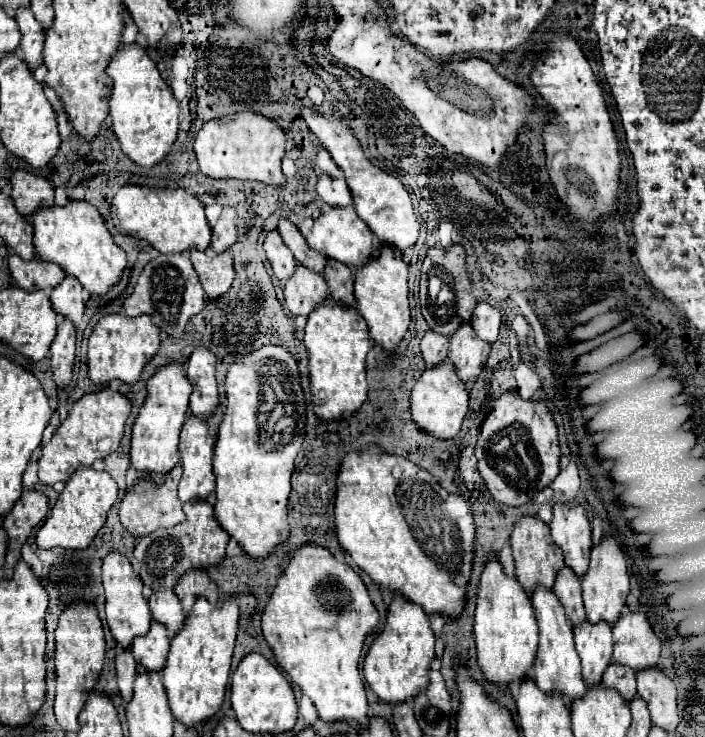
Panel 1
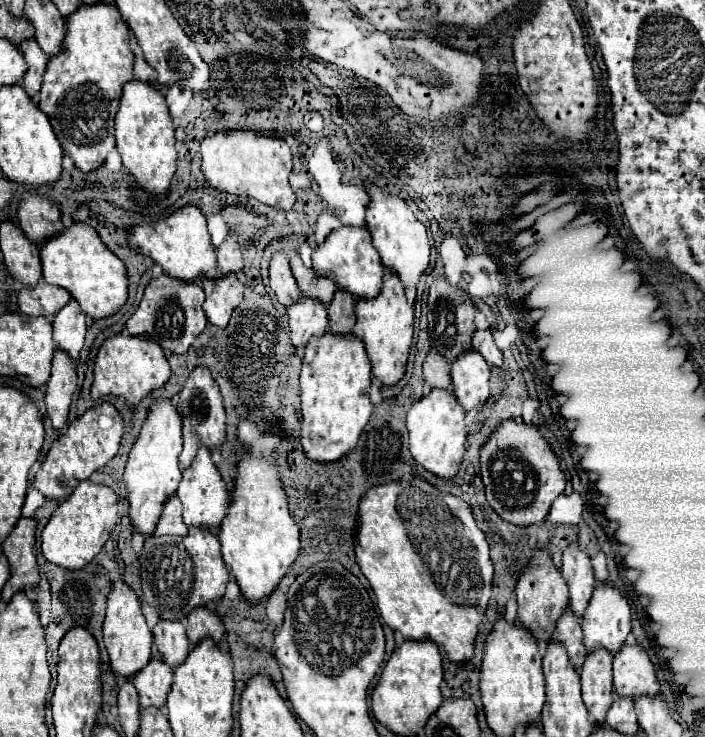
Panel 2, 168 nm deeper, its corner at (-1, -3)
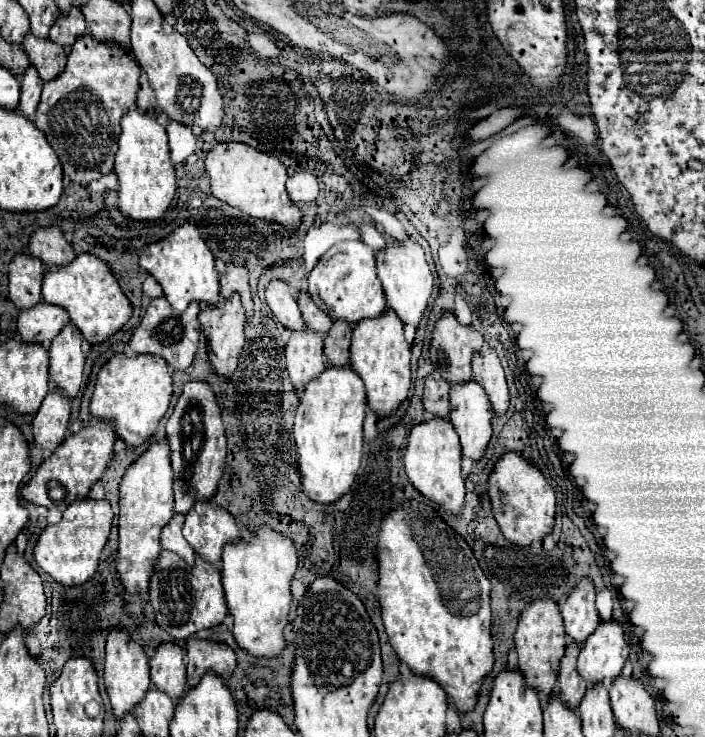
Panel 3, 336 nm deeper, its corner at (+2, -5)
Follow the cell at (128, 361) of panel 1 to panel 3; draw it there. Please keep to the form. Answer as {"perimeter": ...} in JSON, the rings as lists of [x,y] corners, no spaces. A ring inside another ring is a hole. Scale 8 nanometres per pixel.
{"perimeter":[[[112,354],[96,378],[90,412],[96,418],[112,420],[118,426],[120,438],[128,446],[140,446],[158,428],[158,420],[166,414],[172,398],[172,378],[168,362],[152,354]]]}

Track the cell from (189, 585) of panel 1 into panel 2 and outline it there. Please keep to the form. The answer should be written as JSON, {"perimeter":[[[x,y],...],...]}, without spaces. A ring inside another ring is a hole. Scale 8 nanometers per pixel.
{"perimeter":[[[207,608],[193,610],[187,616],[187,638],[193,646],[205,638],[211,638],[213,642],[219,644],[223,640],[223,634],[225,634],[225,628],[221,624],[221,618],[209,612]]]}

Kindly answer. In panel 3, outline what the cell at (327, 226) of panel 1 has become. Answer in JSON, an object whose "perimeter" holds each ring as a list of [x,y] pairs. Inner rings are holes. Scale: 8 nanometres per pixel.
{"perimeter":[[[344,240],[334,244],[310,272],[308,292],[314,302],[332,316],[332,320],[344,318],[350,324],[356,324],[362,318],[376,318],[386,310],[382,284],[376,276],[374,250],[362,240]]]}

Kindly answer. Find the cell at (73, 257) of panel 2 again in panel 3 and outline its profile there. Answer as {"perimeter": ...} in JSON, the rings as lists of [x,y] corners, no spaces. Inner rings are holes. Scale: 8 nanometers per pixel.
{"perimeter":[[[90,252],[78,254],[76,260],[72,260],[72,264],[66,264],[64,268],[50,268],[42,280],[42,298],[50,304],[66,308],[70,320],[80,328],[82,336],[90,344],[106,340],[132,316],[130,300],[124,296],[118,280],[110,272],[110,268]]]}

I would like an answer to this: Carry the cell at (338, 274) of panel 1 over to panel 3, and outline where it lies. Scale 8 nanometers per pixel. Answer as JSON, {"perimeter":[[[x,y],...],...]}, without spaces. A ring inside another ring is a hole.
{"perimeter":[[[334,320],[332,328],[328,330],[328,336],[324,336],[324,354],[328,358],[328,364],[334,366],[348,364],[350,338],[352,338],[350,324],[344,324],[344,320]]]}

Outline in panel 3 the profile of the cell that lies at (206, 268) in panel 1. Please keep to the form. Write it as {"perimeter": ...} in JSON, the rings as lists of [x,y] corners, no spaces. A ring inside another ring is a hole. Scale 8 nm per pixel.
{"perimeter":[[[230,296],[218,306],[202,306],[198,320],[210,346],[208,354],[214,370],[224,376],[232,374],[244,348],[246,316],[240,304],[240,296]]]}

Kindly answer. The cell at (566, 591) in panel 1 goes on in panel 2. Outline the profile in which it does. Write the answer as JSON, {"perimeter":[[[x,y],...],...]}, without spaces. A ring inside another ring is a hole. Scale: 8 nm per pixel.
{"perimeter":[[[569,610],[559,620],[559,626],[555,630],[555,640],[561,642],[567,648],[567,656],[569,656],[571,666],[575,666],[579,670],[585,662],[583,632],[581,632],[581,626],[579,626],[579,618],[575,618]]]}

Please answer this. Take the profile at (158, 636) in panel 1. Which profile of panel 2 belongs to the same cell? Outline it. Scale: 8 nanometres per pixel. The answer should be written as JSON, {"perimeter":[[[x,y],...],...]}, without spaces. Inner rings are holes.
{"perimeter":[[[155,654],[153,660],[147,664],[147,670],[139,674],[139,678],[133,680],[137,692],[139,692],[139,704],[141,708],[161,708],[167,702],[167,694],[171,690],[173,672],[163,660]]]}

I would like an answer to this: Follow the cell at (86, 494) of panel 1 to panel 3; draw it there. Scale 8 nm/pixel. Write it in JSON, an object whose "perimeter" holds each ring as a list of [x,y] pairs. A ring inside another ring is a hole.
{"perimeter":[[[94,498],[74,500],[74,504],[64,510],[64,516],[58,524],[46,526],[42,530],[34,548],[36,564],[64,586],[84,584],[98,568],[100,552],[110,536],[112,518],[114,512],[108,500],[94,500]]]}

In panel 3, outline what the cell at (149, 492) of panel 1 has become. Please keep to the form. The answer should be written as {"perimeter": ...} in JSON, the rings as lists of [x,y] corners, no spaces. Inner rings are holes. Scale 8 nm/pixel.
{"perimeter":[[[174,514],[170,518],[170,522],[162,528],[160,544],[162,544],[162,548],[176,552],[180,558],[184,558],[188,562],[188,566],[192,566],[194,552],[192,552],[192,548],[188,548],[188,540],[184,540],[184,536],[182,536],[182,524],[184,524],[184,516]]]}

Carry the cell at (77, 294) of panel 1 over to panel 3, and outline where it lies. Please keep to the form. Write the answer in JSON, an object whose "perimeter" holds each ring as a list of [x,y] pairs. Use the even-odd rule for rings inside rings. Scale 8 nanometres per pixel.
{"perimeter":[[[68,322],[48,346],[50,352],[50,376],[56,388],[62,390],[64,396],[72,398],[78,394],[82,384],[82,368],[84,368],[84,352],[82,352],[82,336],[76,332],[76,324]]]}

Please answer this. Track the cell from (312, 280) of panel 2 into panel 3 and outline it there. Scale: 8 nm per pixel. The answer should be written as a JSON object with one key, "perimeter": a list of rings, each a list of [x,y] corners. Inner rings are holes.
{"perimeter":[[[304,290],[298,292],[298,306],[300,306],[300,312],[302,312],[308,328],[312,328],[320,334],[328,332],[328,328],[332,326],[332,320],[330,320],[330,316],[324,316],[324,312],[320,312],[320,308],[316,308],[310,292],[304,292]]]}

